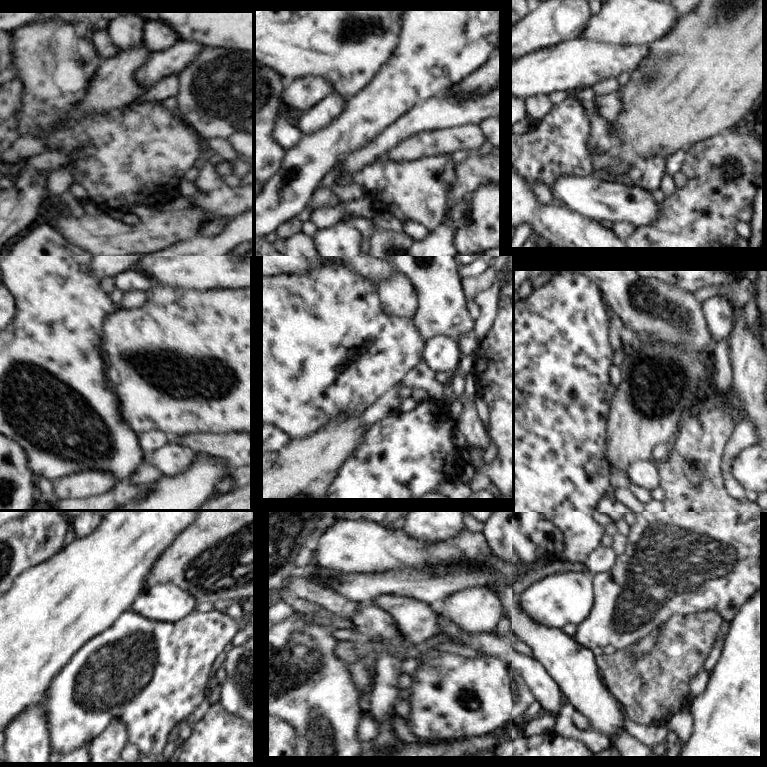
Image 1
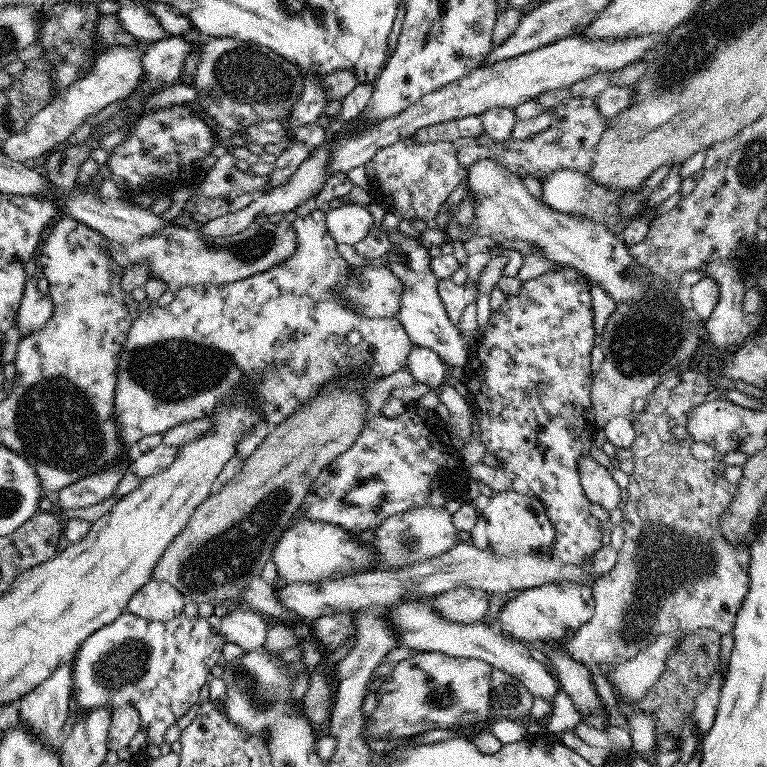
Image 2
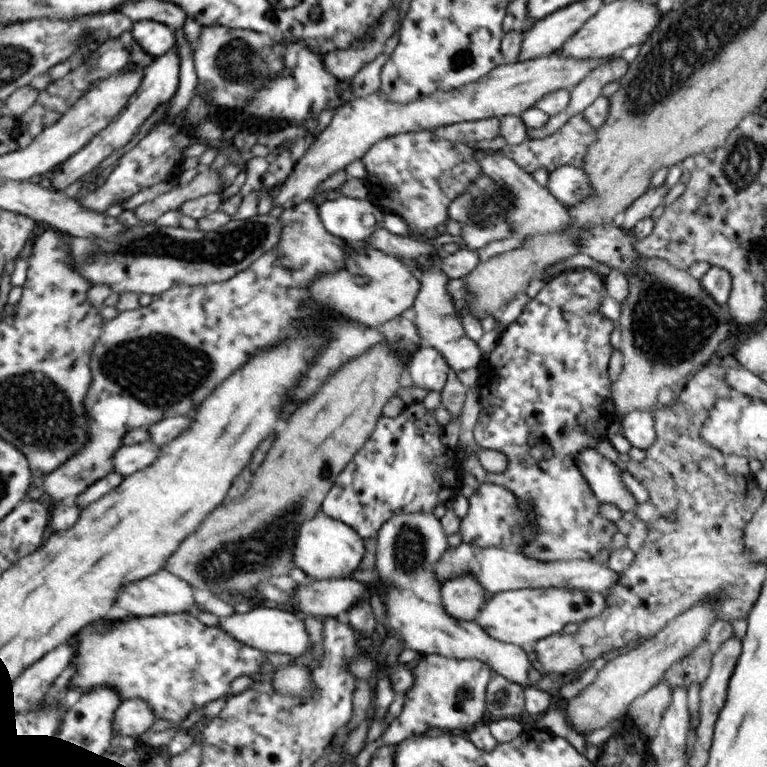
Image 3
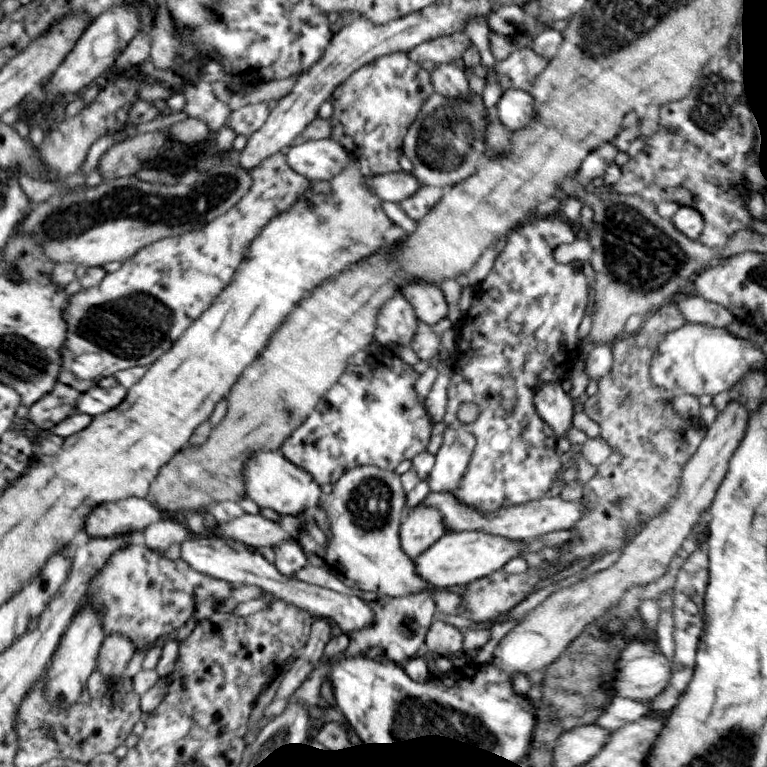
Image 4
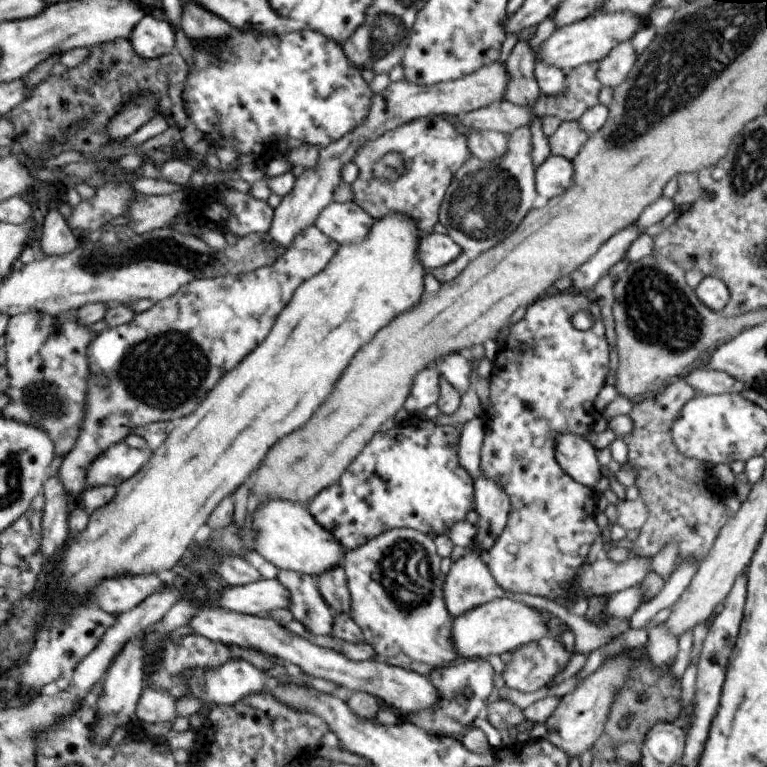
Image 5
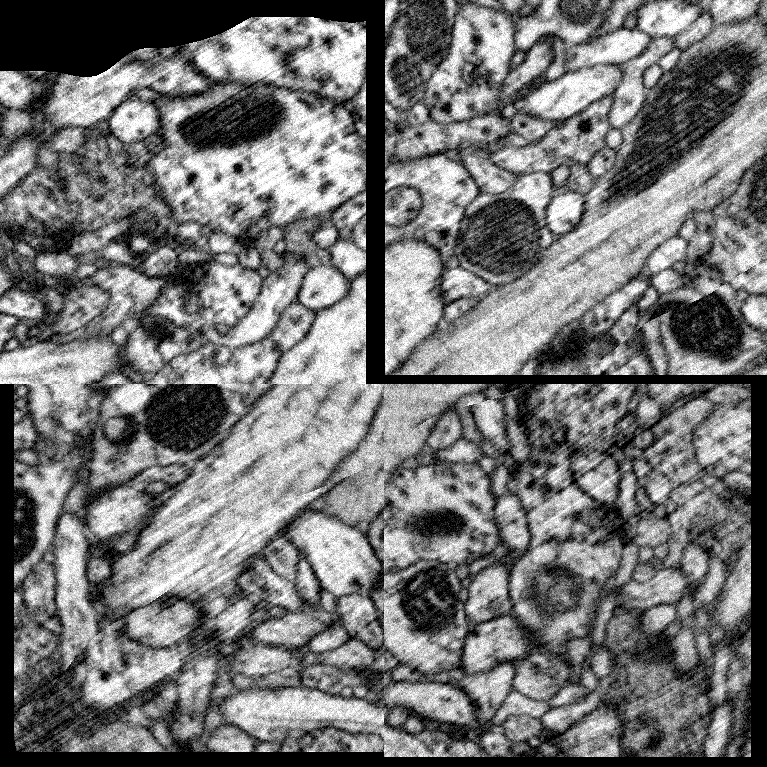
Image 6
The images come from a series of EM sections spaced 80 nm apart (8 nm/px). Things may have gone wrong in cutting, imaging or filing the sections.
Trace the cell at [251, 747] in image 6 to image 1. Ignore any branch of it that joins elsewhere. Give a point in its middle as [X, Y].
[108, 747]

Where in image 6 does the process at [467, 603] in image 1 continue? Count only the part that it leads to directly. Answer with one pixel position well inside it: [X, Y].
[486, 597]

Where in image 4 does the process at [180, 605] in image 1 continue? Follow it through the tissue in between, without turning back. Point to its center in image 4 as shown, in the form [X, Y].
[134, 515]

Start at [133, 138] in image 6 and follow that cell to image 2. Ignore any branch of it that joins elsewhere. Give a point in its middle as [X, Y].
[139, 20]

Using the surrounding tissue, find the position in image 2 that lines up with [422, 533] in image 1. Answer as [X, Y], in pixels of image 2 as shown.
[404, 538]

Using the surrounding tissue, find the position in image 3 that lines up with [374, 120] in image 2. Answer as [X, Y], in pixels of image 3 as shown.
[374, 113]

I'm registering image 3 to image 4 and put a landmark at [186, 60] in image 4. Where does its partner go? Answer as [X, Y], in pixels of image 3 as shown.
[214, 116]

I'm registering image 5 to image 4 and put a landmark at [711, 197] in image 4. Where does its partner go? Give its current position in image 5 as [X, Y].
[738, 268]

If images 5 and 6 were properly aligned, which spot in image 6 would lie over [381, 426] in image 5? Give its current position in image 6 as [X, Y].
[404, 464]

